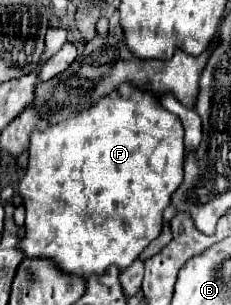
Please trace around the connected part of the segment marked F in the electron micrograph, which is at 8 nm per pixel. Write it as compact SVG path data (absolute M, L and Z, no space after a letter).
M123 83L119 85L113 93L105 95L99 99L93 107L81 111L79 115L65 119L53 127L47 127L45 131L33 131L29 139L29 163L27 171L19 183L19 195L23 197L23 205L27 209L27 221L25 221L25 237L19 241L19 249L25 253L25 257L37 257L37 259L49 259L57 265L59 271L67 275L77 275L77 277L89 277L89 275L103 275L103 271L109 265L117 265L119 271L127 269L139 253L161 233L161 217L163 209L169 205L173 191L179 187L183 181L183 159L185 159L185 149L183 149L183 127L179 119L165 111L157 97L149 91L139 91L137 87Z

